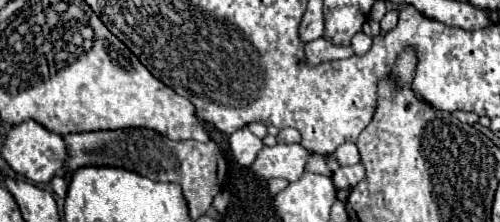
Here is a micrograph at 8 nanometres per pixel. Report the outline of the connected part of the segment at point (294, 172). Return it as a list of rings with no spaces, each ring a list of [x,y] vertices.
[[[277,143],[275,147],[263,147],[257,155],[257,159],[251,165],[251,171],[261,179],[271,177],[283,177],[287,181],[297,181],[307,163],[309,151],[305,151],[301,145],[287,145]]]

